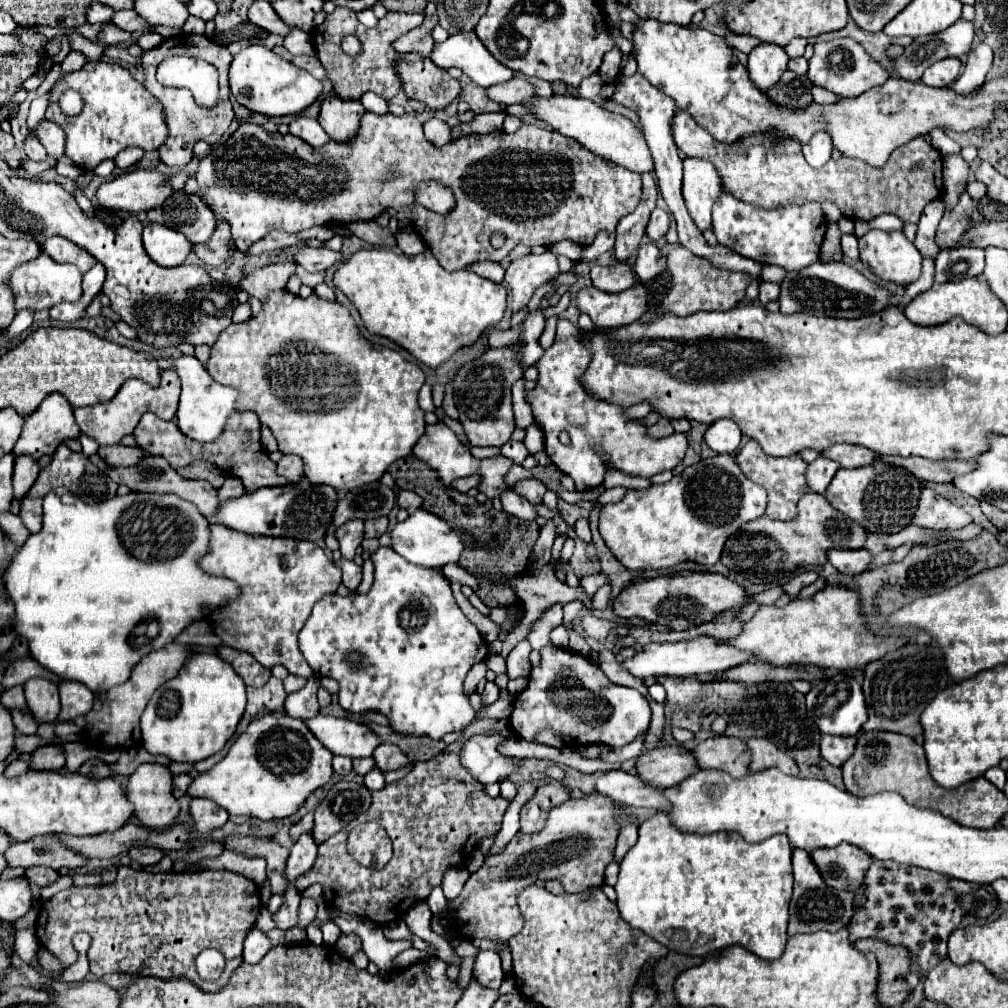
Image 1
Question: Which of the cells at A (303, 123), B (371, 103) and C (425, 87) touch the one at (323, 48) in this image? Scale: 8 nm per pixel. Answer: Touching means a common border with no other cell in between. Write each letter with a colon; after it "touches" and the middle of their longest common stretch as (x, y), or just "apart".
A: apart
B: touches (374, 92)
C: touches (397, 72)

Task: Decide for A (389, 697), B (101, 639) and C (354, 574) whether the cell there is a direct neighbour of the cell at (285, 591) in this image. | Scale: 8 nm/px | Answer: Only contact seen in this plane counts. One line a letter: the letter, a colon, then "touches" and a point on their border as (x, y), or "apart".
A: touches (303, 626)
B: touches (216, 575)
C: touches (341, 571)

